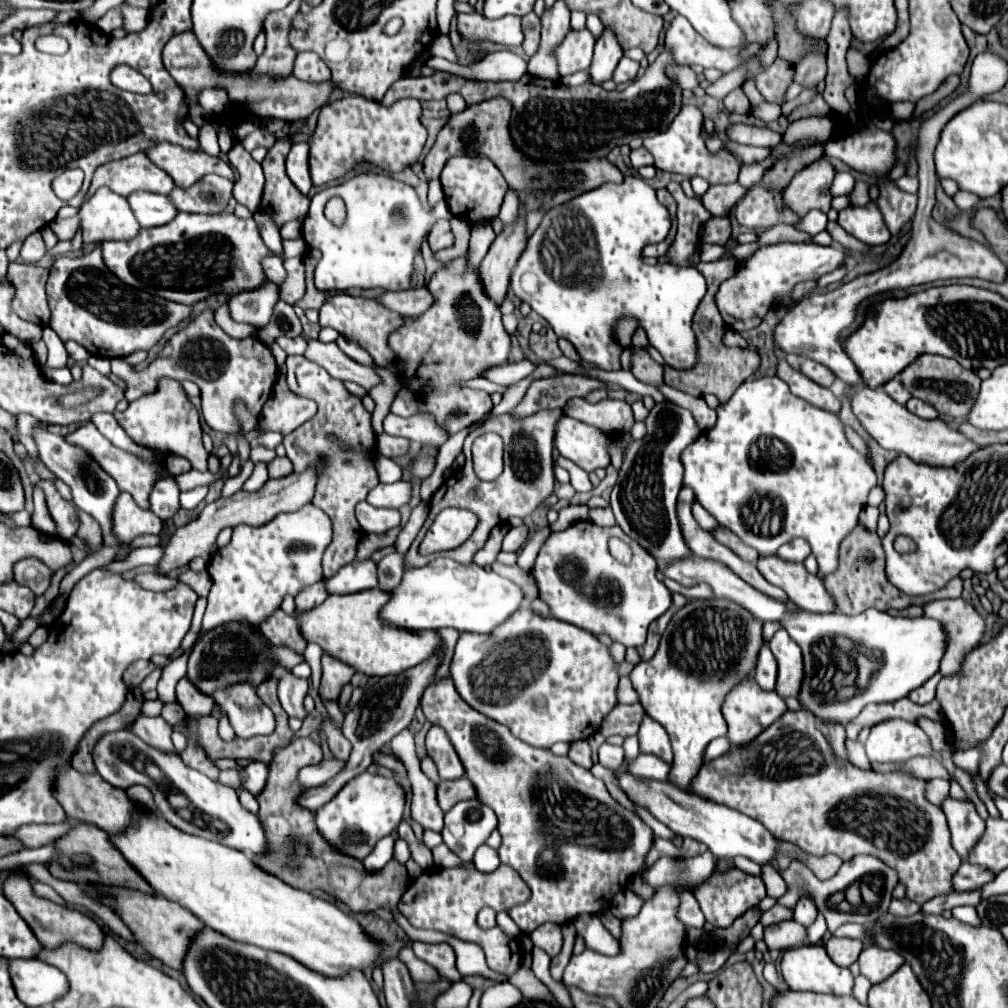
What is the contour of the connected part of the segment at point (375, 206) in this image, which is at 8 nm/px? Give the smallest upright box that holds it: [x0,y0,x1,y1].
[303,174,451,292]

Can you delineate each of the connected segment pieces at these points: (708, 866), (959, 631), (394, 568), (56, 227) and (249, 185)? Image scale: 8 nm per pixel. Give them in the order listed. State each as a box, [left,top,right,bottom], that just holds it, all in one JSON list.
[[645,852,715,890],[923,598,985,676],[377,552,403,592],[49,216,81,240],[227,140,263,212]]

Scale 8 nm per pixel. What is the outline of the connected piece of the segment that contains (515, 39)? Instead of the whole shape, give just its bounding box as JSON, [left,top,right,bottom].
[457,14,525,48]

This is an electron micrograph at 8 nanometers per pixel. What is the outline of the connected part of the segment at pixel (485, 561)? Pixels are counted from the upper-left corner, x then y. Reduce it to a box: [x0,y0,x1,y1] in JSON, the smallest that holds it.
[473,524,509,566]

